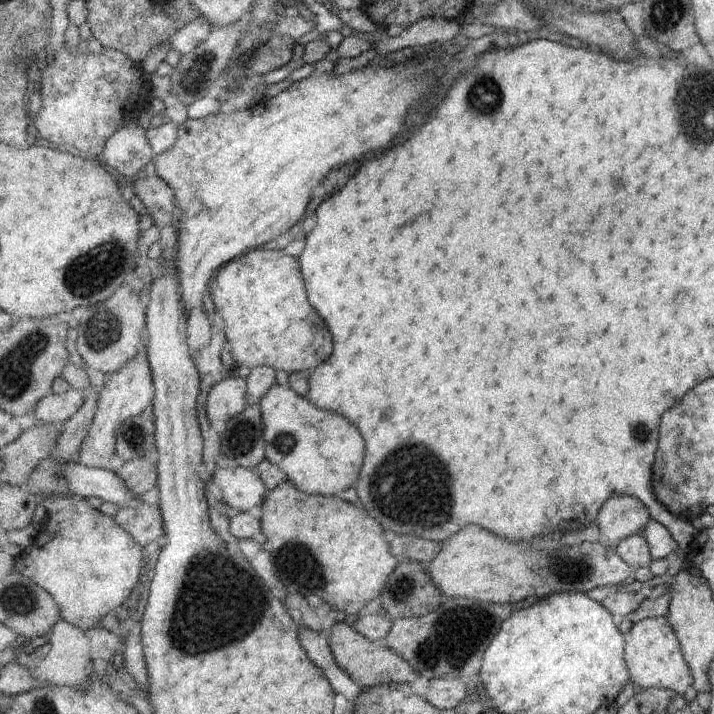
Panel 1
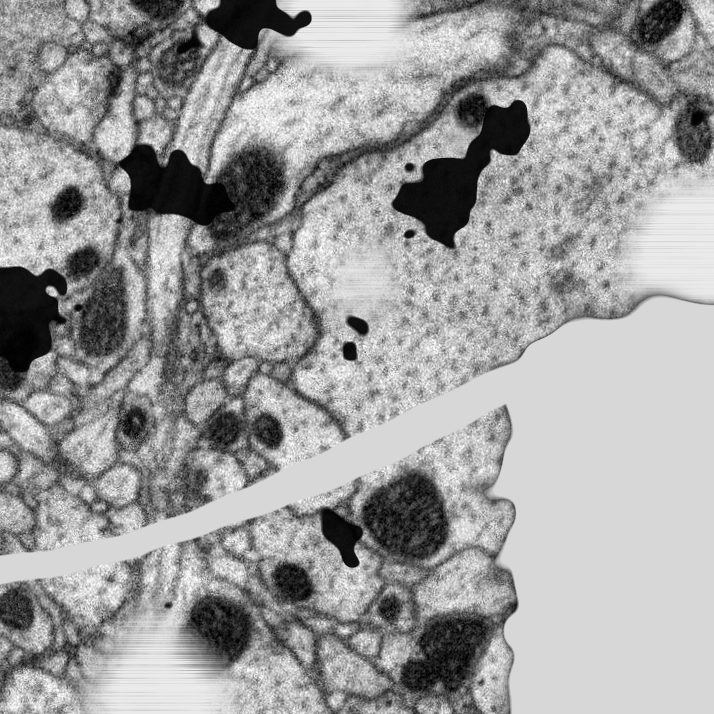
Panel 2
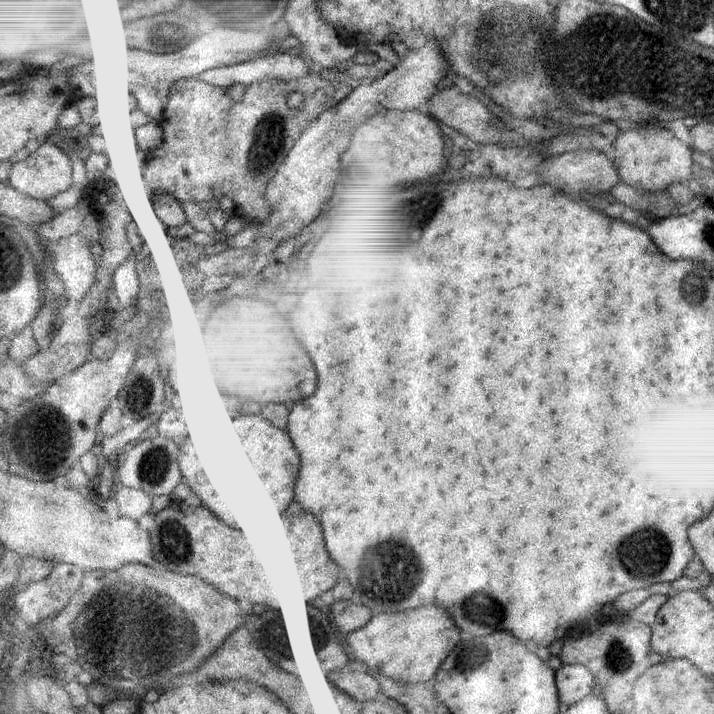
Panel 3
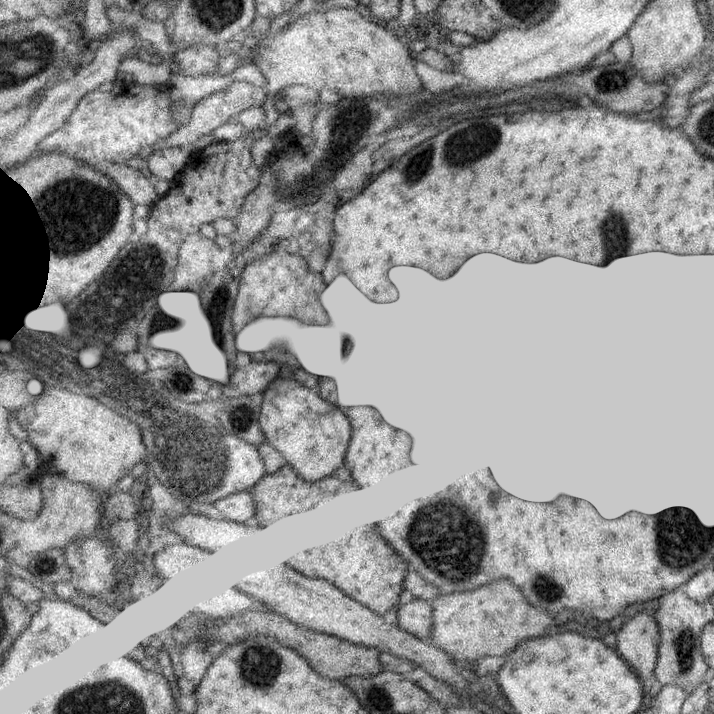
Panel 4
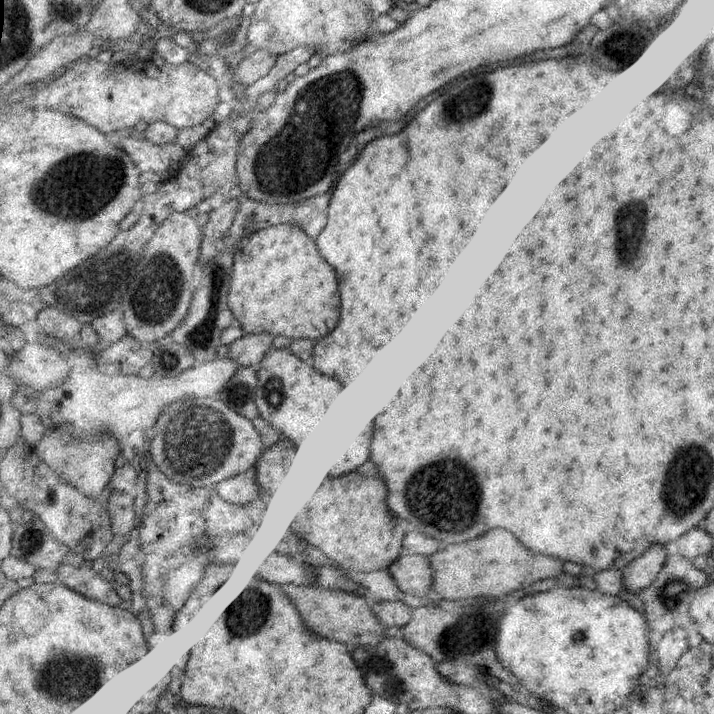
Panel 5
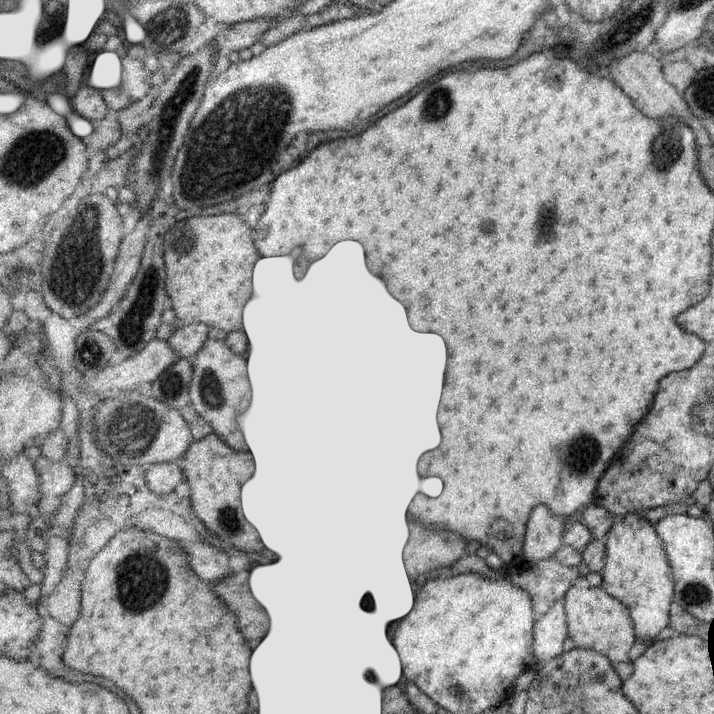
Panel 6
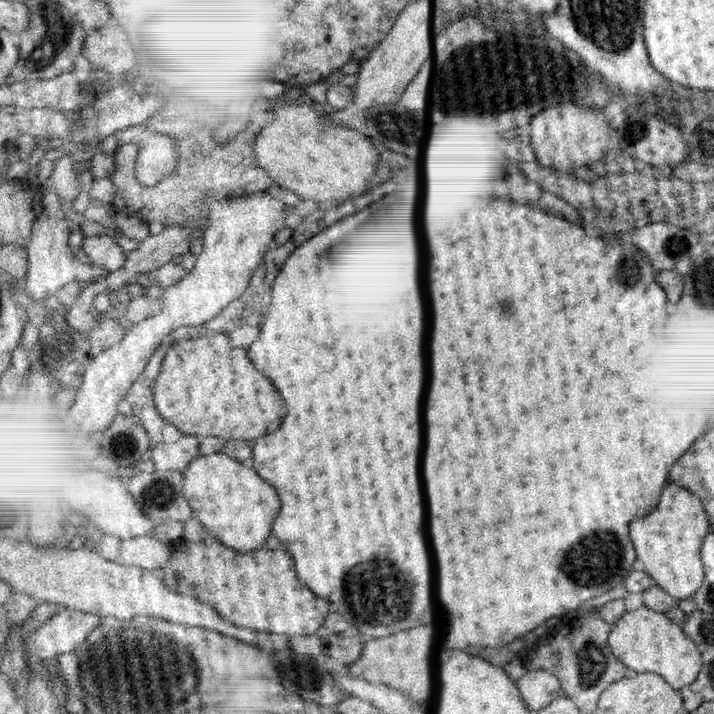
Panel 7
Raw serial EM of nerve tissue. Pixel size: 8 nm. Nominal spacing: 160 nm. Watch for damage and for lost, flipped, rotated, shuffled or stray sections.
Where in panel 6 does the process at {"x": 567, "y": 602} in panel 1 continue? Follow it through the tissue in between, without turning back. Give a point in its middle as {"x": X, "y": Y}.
{"x": 468, "y": 639}

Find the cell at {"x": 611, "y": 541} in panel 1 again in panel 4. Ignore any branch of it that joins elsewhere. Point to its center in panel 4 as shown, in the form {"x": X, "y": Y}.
{"x": 638, "y": 642}

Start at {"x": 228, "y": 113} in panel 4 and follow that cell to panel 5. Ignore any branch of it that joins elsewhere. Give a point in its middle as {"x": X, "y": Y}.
{"x": 259, "y": 65}

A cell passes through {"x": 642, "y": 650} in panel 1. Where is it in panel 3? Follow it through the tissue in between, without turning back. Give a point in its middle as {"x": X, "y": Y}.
{"x": 690, "y": 627}

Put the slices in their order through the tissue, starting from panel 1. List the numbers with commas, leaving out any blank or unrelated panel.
1, 2, 6, 5, 4, 7, 3

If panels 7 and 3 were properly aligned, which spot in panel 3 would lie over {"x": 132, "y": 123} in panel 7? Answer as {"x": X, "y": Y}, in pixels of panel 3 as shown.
{"x": 192, "y": 76}

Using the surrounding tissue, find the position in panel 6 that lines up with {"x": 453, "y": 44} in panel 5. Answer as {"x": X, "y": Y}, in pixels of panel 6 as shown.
{"x": 406, "y": 60}

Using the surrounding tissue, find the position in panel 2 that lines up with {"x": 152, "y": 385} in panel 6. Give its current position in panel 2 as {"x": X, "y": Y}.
{"x": 193, "y": 432}

